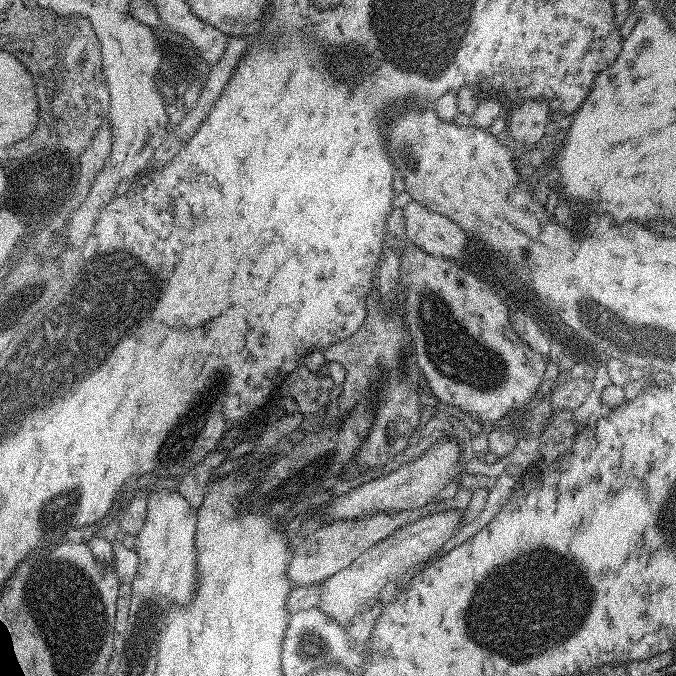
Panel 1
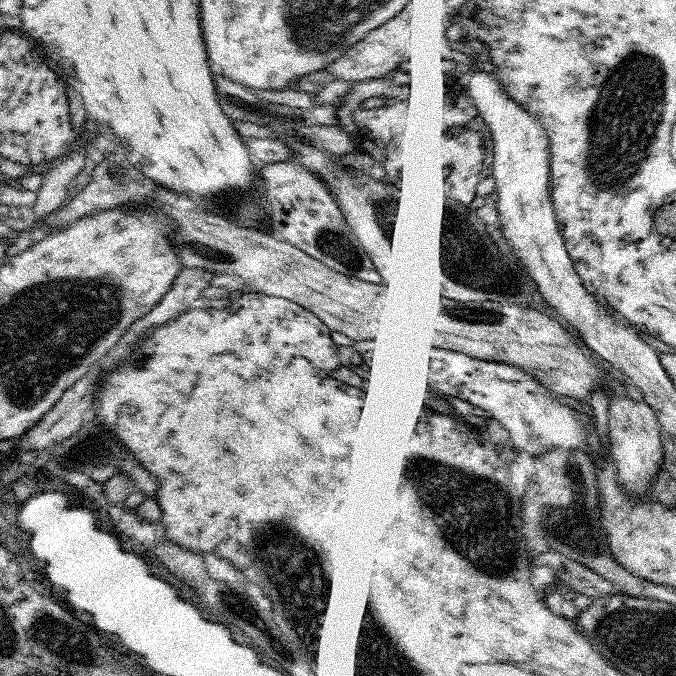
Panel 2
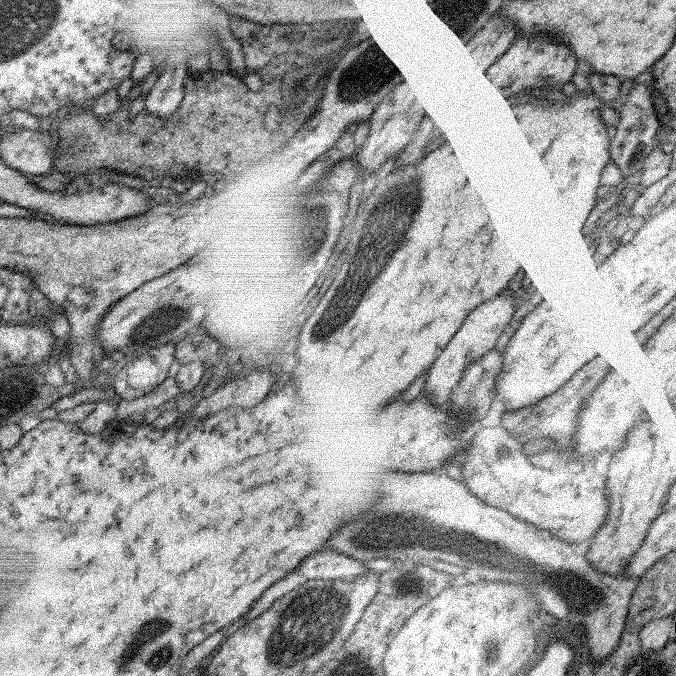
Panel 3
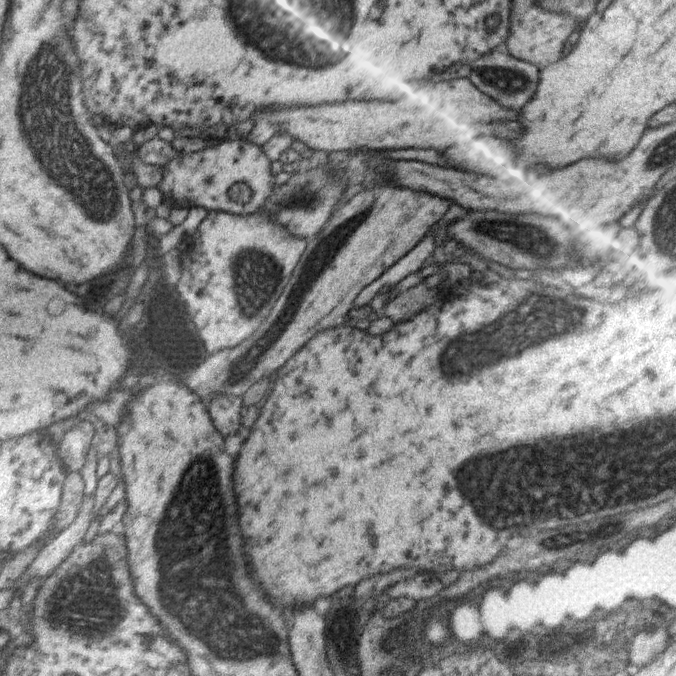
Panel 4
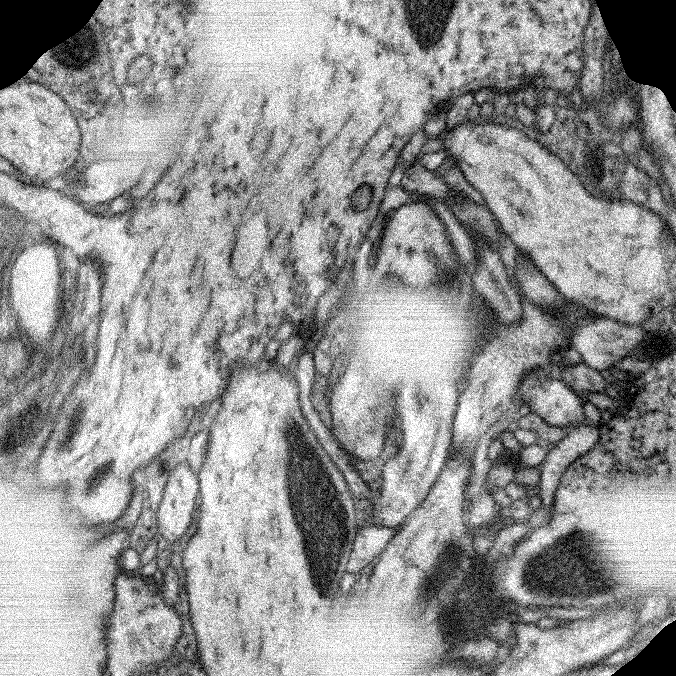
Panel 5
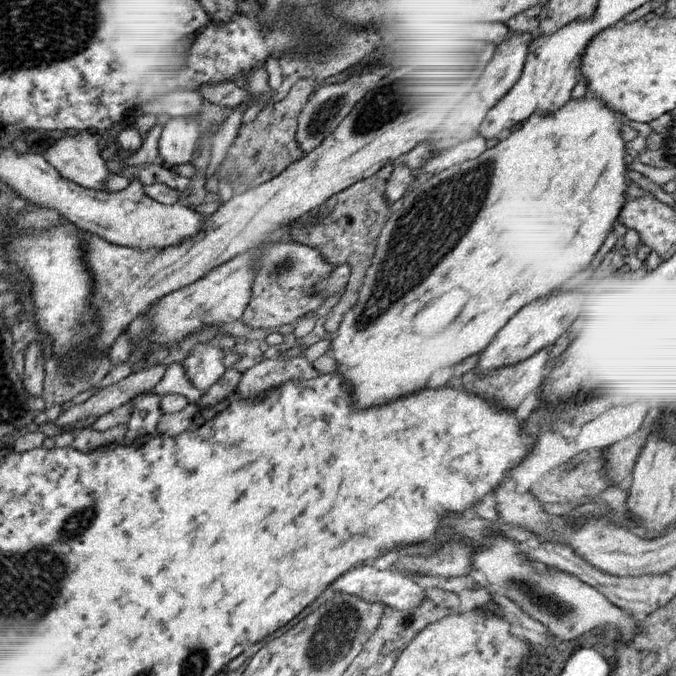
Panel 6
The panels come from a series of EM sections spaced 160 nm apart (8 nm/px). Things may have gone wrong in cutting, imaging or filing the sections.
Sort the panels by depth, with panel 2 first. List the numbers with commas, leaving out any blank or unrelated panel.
2, 4, 1, 5, 6, 3

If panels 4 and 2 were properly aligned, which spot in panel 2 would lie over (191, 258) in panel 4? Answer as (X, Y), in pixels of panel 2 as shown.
(319, 166)

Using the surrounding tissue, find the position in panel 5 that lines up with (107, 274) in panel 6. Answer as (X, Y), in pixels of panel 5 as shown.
(536, 267)

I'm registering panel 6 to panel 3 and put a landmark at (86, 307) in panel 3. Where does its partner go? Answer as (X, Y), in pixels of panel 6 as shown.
(99, 319)

